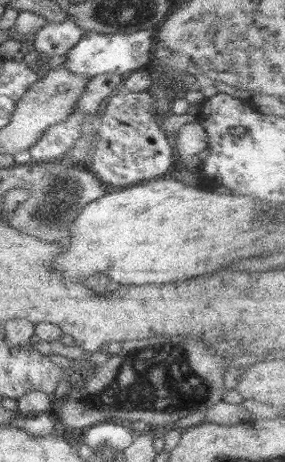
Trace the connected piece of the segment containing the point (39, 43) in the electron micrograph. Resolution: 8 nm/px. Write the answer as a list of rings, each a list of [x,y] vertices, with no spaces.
[[[74,21],[48,22],[35,34],[32,46],[55,62],[73,49],[83,35],[84,29]]]

